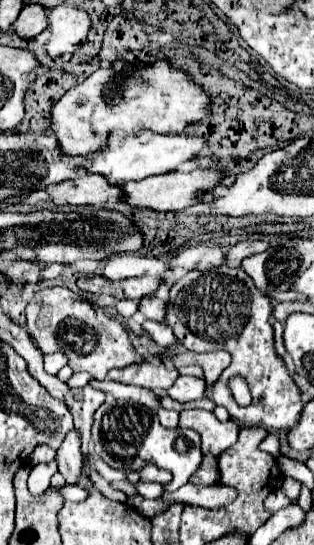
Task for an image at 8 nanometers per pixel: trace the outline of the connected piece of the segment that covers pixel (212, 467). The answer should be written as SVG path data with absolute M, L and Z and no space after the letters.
M208 454L208 456L204 456L200 470L196 470L192 474L190 482L192 484L210 486L210 484L218 484L218 476L220 476L220 472L218 472L218 460L212 454Z

